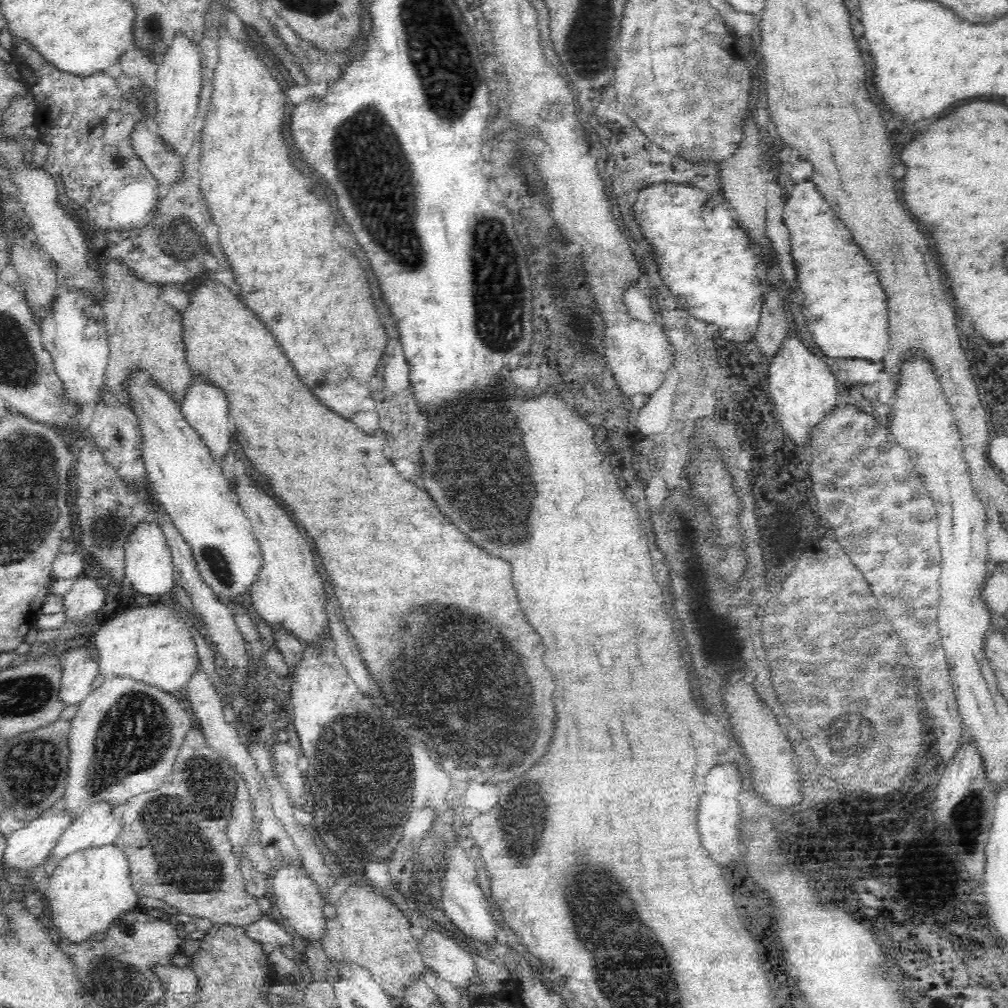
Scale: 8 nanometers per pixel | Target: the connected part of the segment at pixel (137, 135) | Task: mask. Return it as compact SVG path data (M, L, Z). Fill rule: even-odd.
M145 122L134 126L132 148L150 173L167 190L184 182L184 156L168 148L160 136L151 133Z

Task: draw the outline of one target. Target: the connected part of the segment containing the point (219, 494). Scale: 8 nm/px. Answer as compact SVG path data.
M134 368L123 380L122 390L129 409L137 418L141 432L142 460L146 476L151 481L158 501L170 515L174 526L190 545L198 570L204 582L213 590L219 600L237 600L249 591L252 581L261 565L261 554L253 535L253 530L239 505L238 499L230 489L230 482L222 473L220 461L214 458L204 439L190 426L184 413L170 393L166 393L146 369Z

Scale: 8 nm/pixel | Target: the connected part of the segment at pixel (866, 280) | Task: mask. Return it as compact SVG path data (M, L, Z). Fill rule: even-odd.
M811 180L793 186L784 206L784 224L792 240L792 258L798 272L800 288L806 296L802 312L806 316L808 336L812 337L822 353L830 358L860 358L868 362L881 362L889 345L888 324L886 324L886 296L876 282L876 276L862 256L858 244L854 244L842 220L818 194L815 183Z

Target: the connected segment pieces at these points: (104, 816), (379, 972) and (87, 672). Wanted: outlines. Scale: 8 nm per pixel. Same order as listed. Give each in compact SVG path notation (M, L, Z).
M98 801L86 806L86 812L75 816L68 831L52 848L51 856L55 862L77 850L114 843L122 831L120 810L114 808L110 801Z
M360 880L354 886L350 884L350 888L335 903L335 916L326 918L320 939L328 958L360 964L372 973L372 978L394 1002L403 1004L404 986L420 979L424 966L410 927L410 920L388 894L376 891L376 888Z
M85 636L79 651L65 651L60 697L66 706L77 705L92 691L92 681L98 674L97 656L91 637Z

